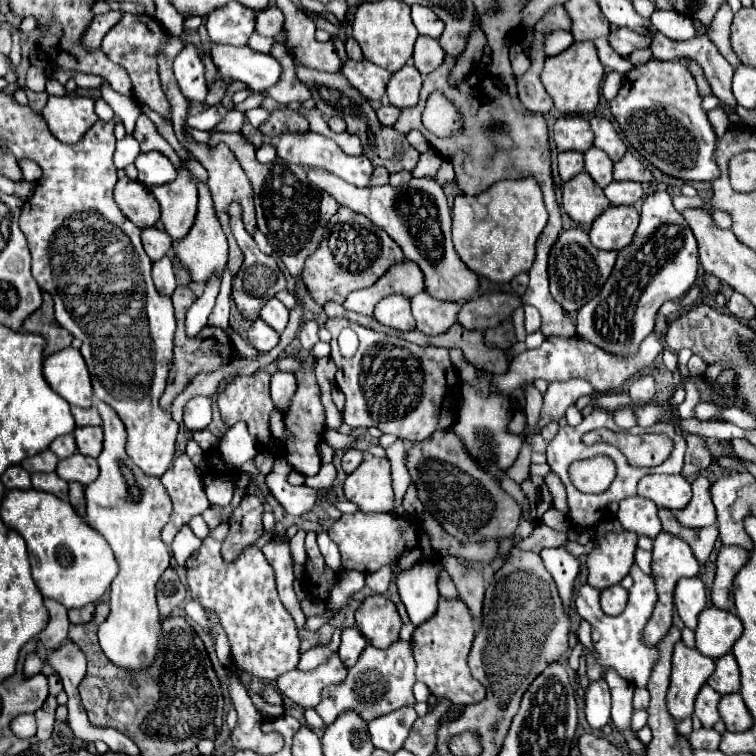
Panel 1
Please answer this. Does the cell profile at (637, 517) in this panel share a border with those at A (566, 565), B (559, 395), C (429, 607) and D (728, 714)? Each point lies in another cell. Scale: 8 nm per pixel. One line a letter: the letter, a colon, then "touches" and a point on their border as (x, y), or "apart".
A: apart
B: apart
C: apart
D: apart

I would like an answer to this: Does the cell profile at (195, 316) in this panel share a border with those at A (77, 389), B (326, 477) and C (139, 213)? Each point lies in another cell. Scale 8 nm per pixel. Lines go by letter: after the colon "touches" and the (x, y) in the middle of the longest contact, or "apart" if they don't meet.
A: apart
B: apart
C: apart

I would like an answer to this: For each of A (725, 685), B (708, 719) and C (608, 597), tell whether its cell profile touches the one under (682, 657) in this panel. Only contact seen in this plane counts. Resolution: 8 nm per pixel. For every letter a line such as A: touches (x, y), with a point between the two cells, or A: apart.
A: touches (712, 673)
B: touches (695, 697)
C: apart

